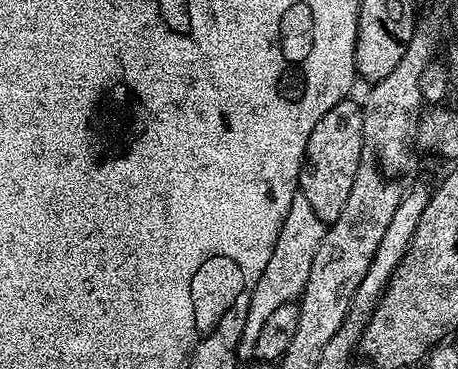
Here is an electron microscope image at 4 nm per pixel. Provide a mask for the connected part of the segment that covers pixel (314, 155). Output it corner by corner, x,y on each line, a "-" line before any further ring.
353,97
340,100
336,108
328,108
324,112
324,120
312,128
312,136
308,136
306,159
302,161
302,171
298,177
298,189
312,204
316,216
324,223
335,222
344,212
344,204
352,193
352,180
356,180
356,168
360,160
362,147
361,105

